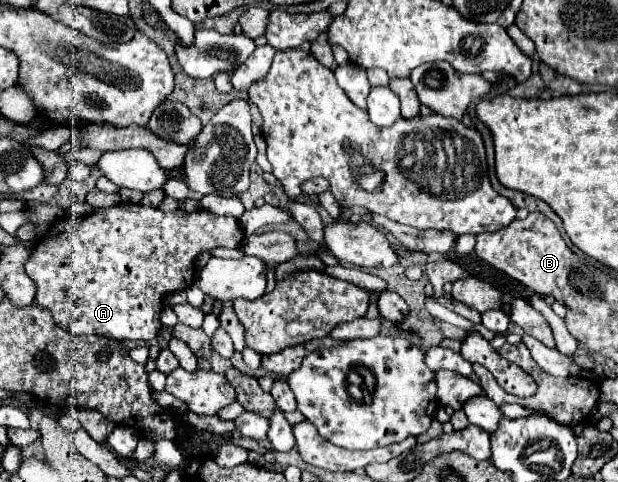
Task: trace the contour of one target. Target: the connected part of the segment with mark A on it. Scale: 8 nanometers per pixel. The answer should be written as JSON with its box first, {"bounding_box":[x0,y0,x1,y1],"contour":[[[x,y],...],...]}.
{"bounding_box":[27,204,245,342],"contour":[[[117,204],[99,208],[93,216],[73,216],[51,226],[51,234],[37,242],[27,260],[27,276],[37,286],[35,304],[49,308],[53,320],[73,334],[101,334],[117,340],[149,342],[157,336],[161,322],[161,302],[169,292],[185,290],[195,280],[193,260],[217,246],[239,248],[245,234],[239,222],[231,216],[217,216],[209,210],[197,212],[163,212],[159,208],[145,208],[139,204]]]}

